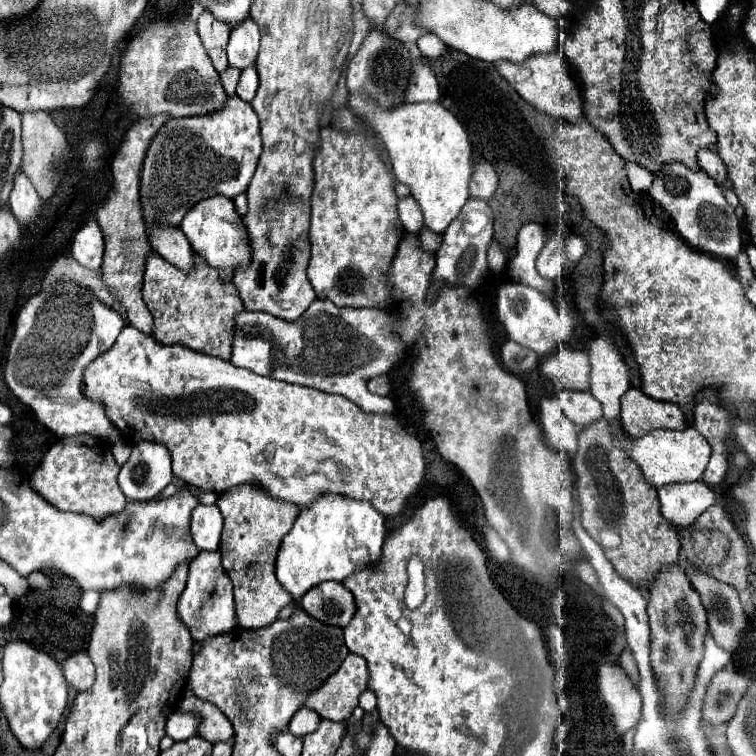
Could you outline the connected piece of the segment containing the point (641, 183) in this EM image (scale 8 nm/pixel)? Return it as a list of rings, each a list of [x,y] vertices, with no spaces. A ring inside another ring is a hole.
[[[625,162],[625,172],[627,172],[627,178],[635,192],[647,192],[647,188],[653,182],[653,174],[647,168],[643,168],[635,162]]]

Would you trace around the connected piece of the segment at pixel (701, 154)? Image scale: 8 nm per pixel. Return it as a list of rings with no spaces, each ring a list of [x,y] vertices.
[[[711,148],[699,150],[699,152],[697,152],[697,162],[699,162],[699,166],[701,166],[707,174],[711,174],[711,178],[713,178],[717,184],[721,184],[721,182],[727,178],[727,168],[723,166],[723,160],[717,156],[715,150],[711,150]]]

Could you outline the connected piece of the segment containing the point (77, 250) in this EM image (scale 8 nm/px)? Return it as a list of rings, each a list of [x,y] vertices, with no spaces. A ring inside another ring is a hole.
[[[91,218],[73,238],[71,256],[89,270],[99,270],[103,260],[103,234],[99,224]]]

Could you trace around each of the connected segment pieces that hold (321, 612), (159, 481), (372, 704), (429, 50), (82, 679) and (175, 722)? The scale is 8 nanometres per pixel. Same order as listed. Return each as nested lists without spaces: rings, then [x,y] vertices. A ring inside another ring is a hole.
[[[323,582],[315,586],[311,592],[307,592],[299,604],[309,616],[341,628],[345,628],[351,622],[357,610],[355,598],[343,586],[343,582]]]
[[[153,442],[135,444],[119,472],[119,486],[129,500],[155,498],[171,480],[171,454]]]
[[[365,690],[365,692],[361,694],[361,698],[359,698],[359,706],[361,706],[365,712],[375,710],[375,708],[377,708],[377,698],[375,698],[375,694],[373,694],[371,690]]]
[[[425,34],[417,40],[417,46],[425,58],[443,58],[449,56],[449,48],[435,36],[435,34]]]
[[[77,652],[63,662],[63,674],[67,682],[77,690],[87,690],[95,682],[95,666],[87,652]]]
[[[175,710],[169,720],[167,720],[167,736],[171,736],[175,742],[189,740],[193,736],[199,736],[199,726],[201,726],[201,716],[195,712],[183,712]]]

